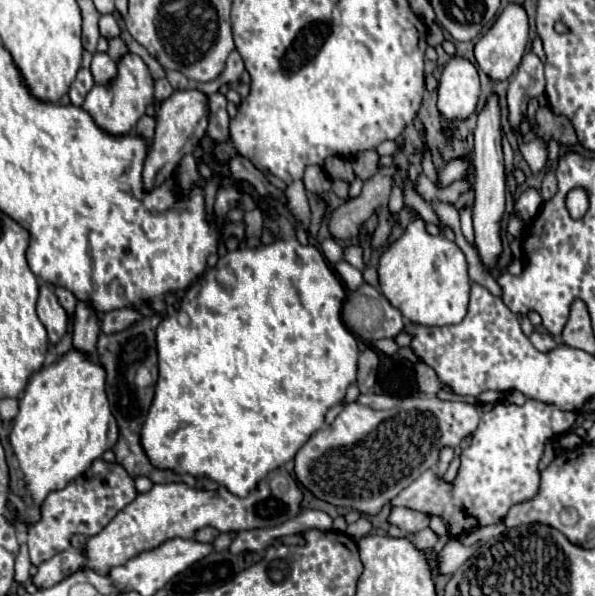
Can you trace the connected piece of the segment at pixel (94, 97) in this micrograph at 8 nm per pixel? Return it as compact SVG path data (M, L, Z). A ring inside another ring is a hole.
M127 53L125 57L121 57L117 61L117 69L119 73L117 73L115 85L109 85L109 87L95 85L93 91L85 97L85 103L81 105L81 109L87 111L95 121L95 125L105 133L127 135L135 129L137 121L145 115L147 105L153 103L153 77L149 67L143 63L143 59L133 53Z

